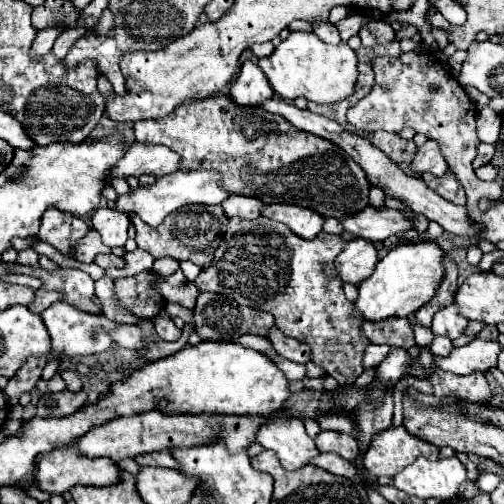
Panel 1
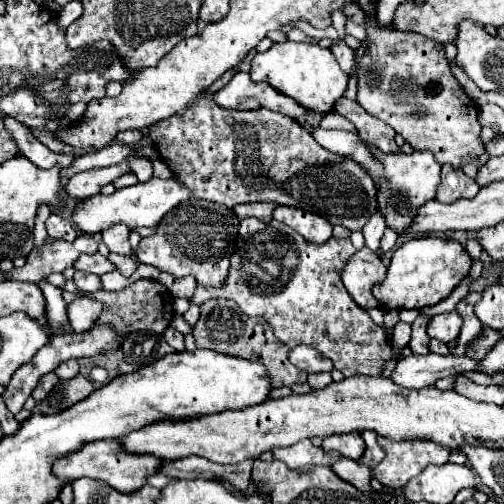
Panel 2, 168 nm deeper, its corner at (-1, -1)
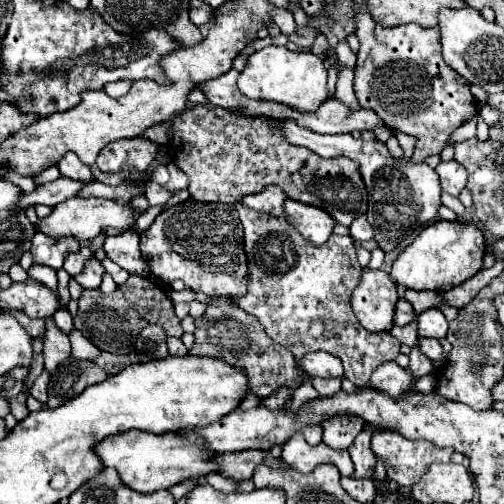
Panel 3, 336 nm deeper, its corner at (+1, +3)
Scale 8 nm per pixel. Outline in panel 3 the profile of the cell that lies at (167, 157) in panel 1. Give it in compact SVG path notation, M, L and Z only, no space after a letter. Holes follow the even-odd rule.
M59 176L57 180L53 182L47 182L47 184L41 184L37 186L33 192L29 194L21 194L21 210L27 210L29 206L37 206L37 204L47 204L47 206L55 206L63 200L69 200L73 196L77 196L77 192L83 188L81 182L75 182L75 180L69 180L65 176Z

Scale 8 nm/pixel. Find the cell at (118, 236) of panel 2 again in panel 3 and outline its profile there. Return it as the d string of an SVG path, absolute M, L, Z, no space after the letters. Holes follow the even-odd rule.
M125 232L119 236L107 236L105 240L105 252L107 258L111 258L115 264L119 264L129 274L137 276L151 276L149 264L143 260L139 250L139 234L137 232Z

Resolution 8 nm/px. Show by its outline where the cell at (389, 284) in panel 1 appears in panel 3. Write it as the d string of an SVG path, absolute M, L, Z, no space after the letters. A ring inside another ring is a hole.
M437 220L427 226L411 246L403 250L403 254L393 264L391 278L399 284L405 284L413 290L435 290L445 292L471 276L475 276L483 268L483 256L487 252L485 236L473 222L447 222Z

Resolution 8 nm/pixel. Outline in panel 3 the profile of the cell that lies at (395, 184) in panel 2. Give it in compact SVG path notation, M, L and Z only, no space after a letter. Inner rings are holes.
M277 120L277 130L285 134L285 140L289 140L295 146L303 146L311 152L315 152L321 158L337 158L345 156L349 160L355 160L359 164L363 182L367 186L369 194L369 208L367 208L367 220L373 226L375 240L383 252L395 250L397 244L401 244L403 238L415 234L423 224L431 222L441 206L441 186L439 178L433 168L429 168L425 162L413 164L411 160L393 160L381 142L365 142L355 140L351 134L319 134L309 128L297 126L293 120Z

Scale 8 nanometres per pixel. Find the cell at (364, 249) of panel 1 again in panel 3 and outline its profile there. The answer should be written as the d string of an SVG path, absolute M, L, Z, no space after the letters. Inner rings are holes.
M365 268L359 286L353 290L351 306L365 330L389 332L395 326L393 314L397 300L397 288L389 274Z

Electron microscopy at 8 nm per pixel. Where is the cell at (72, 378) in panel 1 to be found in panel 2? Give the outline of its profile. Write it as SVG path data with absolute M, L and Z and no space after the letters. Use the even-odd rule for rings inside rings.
M67 360L67 362L59 364L57 370L55 370L55 374L57 374L61 380L75 378L75 376L79 374L79 364L77 364L77 360Z

